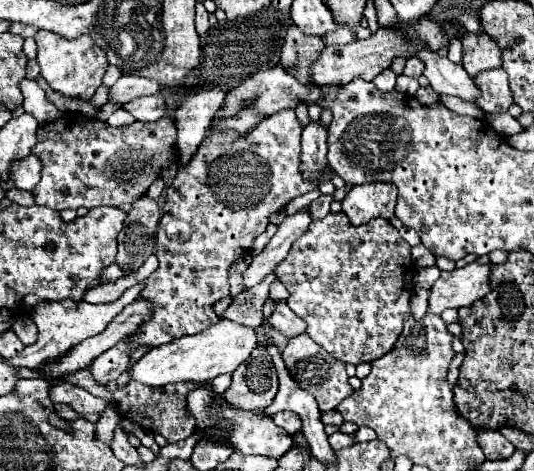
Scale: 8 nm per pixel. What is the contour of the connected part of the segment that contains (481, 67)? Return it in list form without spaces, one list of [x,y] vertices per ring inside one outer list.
[[[483,28],[479,32],[465,32],[463,68],[471,78],[475,78],[485,70],[501,68],[501,50],[497,48],[497,42]]]

